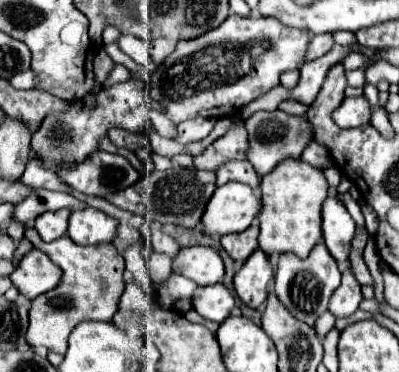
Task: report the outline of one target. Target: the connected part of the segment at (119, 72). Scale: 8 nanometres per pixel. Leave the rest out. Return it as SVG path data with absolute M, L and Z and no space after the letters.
M114 64L114 68L110 70L110 74L108 74L108 78L104 80L104 86L108 88L110 84L118 84L118 82L126 82L130 76L126 76L126 68L122 66L122 64Z

